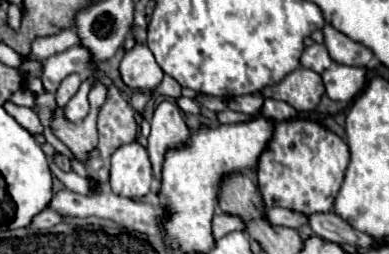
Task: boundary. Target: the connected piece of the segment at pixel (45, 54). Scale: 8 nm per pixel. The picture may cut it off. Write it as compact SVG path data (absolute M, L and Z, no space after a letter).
M63 29L61 33L51 35L51 37L39 37L31 45L31 59L47 61L51 55L55 55L59 51L65 51L65 49L77 45L77 43L79 43L79 37L71 29Z

